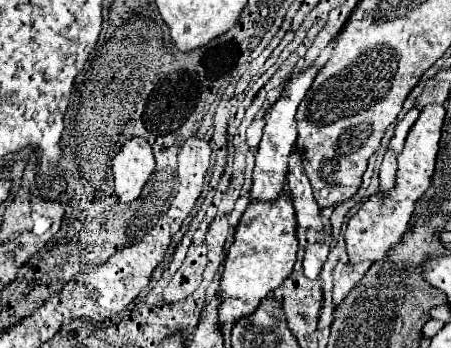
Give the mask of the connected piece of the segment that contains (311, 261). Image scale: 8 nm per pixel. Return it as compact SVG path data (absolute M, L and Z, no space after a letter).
M331 231L325 233L323 241L317 241L313 245L309 245L305 249L305 259L303 259L303 269L305 269L305 277L309 279L319 279L319 273L321 273L321 267L323 263L327 261L327 255L329 255L329 245L333 241L333 235Z

